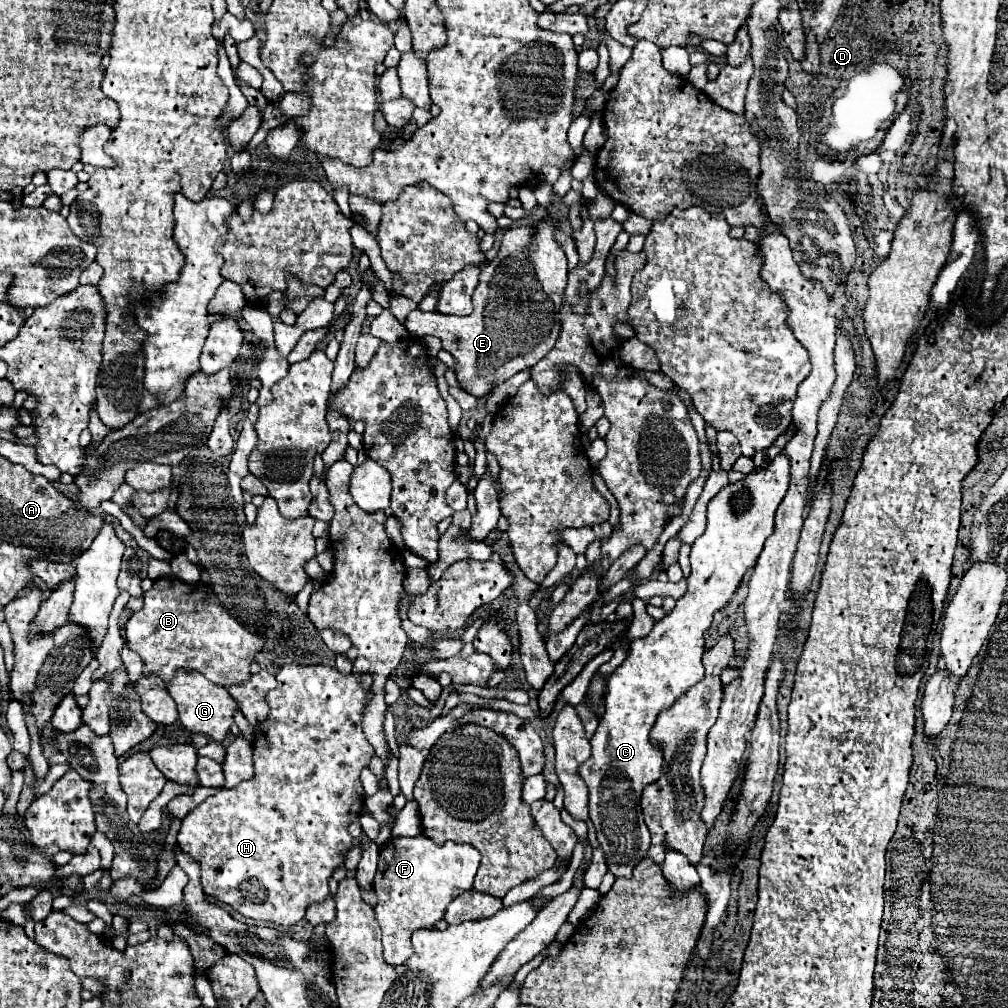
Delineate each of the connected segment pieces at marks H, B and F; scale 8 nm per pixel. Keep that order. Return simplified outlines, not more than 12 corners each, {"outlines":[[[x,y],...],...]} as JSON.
{"outlines":[[[285,665],[255,777],[177,843],[203,891],[291,927],[361,815],[355,677]],[[161,577],[125,629],[143,673],[245,683],[263,641],[211,587]],[[419,833],[379,851],[375,919],[389,965],[473,887],[481,855]]]}

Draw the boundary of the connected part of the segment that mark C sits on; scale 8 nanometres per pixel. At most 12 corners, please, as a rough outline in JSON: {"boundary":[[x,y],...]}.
{"boundary":[[787,457],[725,485],[687,593],[611,673],[579,767],[607,867],[649,851],[657,715],[703,675],[705,631],[755,565]]}

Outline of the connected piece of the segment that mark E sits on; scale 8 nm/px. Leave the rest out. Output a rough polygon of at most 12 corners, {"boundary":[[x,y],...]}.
{"boundary":[[555,209],[505,231],[471,315],[415,309],[473,393],[553,349],[567,257]]}

